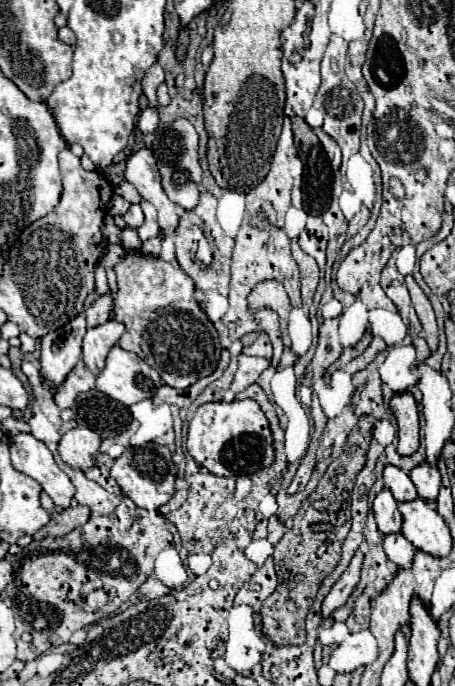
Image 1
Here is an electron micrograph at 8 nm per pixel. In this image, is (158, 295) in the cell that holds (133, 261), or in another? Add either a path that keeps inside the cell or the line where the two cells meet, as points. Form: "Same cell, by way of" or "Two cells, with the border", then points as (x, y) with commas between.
Same cell, by way of (155, 291)

